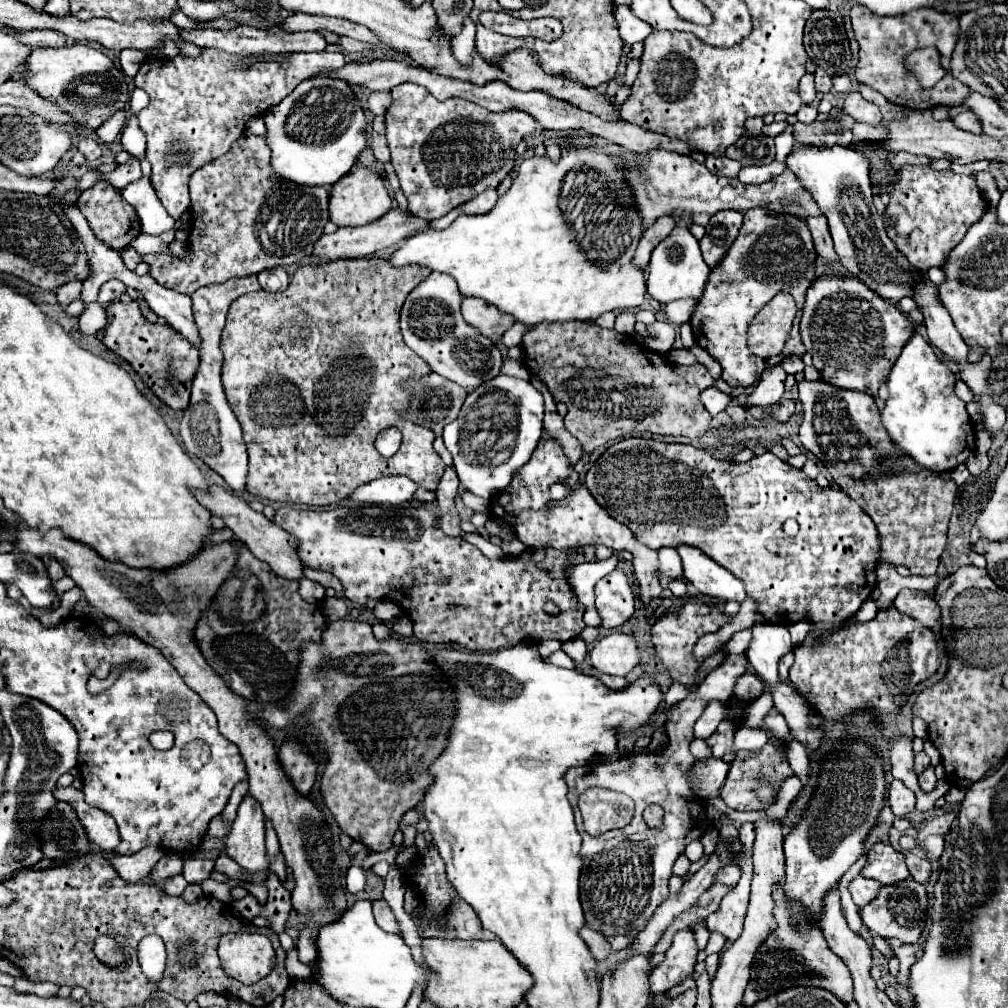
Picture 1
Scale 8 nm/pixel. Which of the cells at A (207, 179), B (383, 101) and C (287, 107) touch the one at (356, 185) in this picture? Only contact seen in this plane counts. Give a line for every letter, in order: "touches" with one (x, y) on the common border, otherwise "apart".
A: touches (327, 204)
B: apart
C: touches (342, 176)

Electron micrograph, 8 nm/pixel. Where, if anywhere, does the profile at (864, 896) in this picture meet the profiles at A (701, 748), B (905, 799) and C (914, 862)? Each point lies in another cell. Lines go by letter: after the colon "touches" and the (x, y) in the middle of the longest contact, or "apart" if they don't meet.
A: apart
B: apart
C: apart

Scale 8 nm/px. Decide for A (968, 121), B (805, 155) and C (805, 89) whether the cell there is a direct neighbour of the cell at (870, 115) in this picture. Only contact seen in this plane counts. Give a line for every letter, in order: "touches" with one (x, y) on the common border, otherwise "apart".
A: apart
B: apart
C: apart

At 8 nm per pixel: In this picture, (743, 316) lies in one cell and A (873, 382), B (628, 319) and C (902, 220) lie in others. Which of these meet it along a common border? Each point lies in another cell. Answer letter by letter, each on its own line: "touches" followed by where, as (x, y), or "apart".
A: touches (806, 292)
B: apart
C: apart

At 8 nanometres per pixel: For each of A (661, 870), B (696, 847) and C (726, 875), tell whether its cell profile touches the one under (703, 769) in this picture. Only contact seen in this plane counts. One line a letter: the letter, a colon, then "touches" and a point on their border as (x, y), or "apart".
A: touches (691, 785)
B: apart
C: apart

